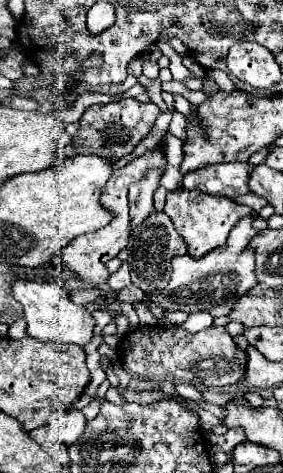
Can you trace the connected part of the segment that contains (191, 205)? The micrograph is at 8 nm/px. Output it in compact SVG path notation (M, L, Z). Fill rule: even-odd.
M182 187L168 193L166 205L164 205L164 213L172 219L176 231L188 243L188 255L192 255L192 257L202 257L204 253L224 245L232 227L241 218L252 212L253 210L248 206L237 204L228 197L216 197L216 195L208 195L208 193L200 193L200 191L186 191Z

